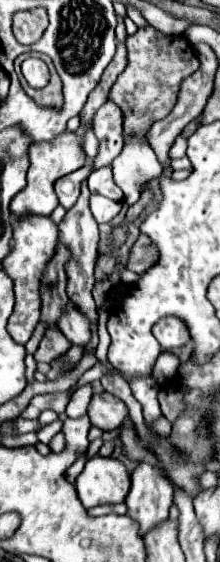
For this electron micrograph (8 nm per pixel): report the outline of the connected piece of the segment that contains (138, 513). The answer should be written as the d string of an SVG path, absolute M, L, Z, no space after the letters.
M138 462L132 472L132 488L126 496L126 506L128 516L140 524L142 534L146 534L160 520L166 520L172 494L174 488L158 466Z

